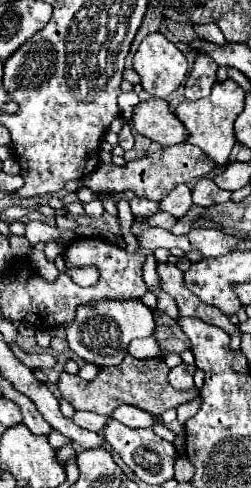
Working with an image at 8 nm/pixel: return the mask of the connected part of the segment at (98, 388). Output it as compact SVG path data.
M124 358L118 366L102 366L96 380L86 382L80 376L72 376L62 372L58 390L62 392L62 398L74 406L74 410L88 410L102 416L110 416L116 406L132 404L148 414L154 414L156 418L166 412L168 408L178 408L180 404L192 402L198 392L178 392L168 382L168 366L162 358L150 358L150 360L138 360L138 358Z

